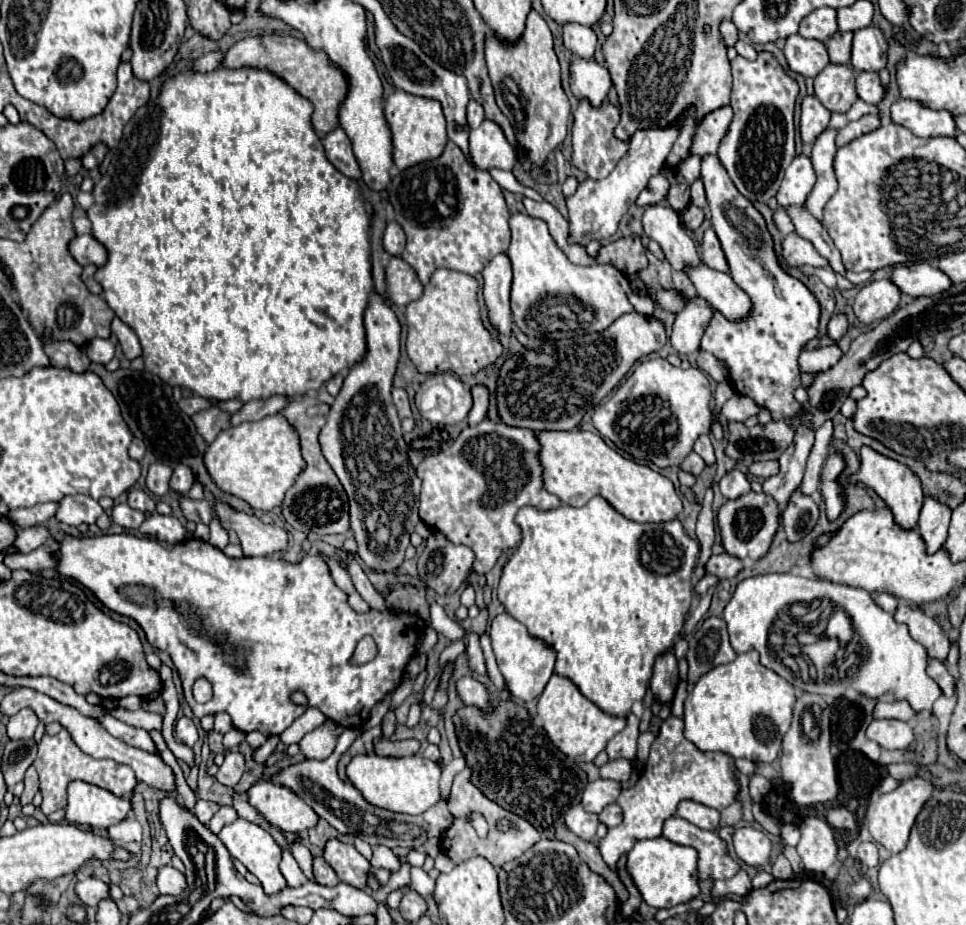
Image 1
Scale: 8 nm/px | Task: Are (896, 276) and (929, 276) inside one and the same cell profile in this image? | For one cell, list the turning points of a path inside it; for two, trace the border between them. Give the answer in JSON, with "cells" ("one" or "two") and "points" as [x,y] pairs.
{"cells":"one","points":[[912,275]]}

